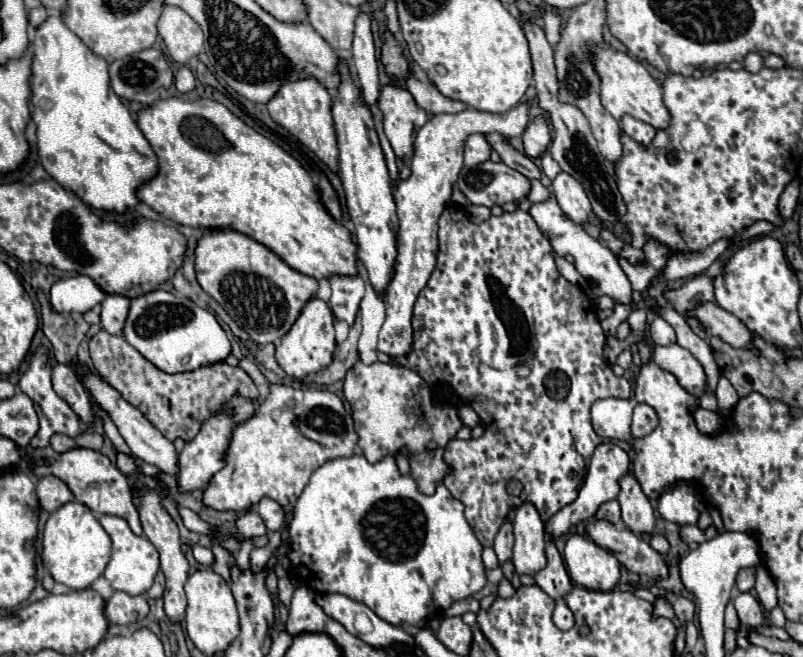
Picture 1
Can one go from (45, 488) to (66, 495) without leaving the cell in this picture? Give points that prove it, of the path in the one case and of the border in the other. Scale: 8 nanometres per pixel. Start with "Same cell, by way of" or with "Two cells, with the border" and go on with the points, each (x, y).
Same cell, by way of (64, 493)

